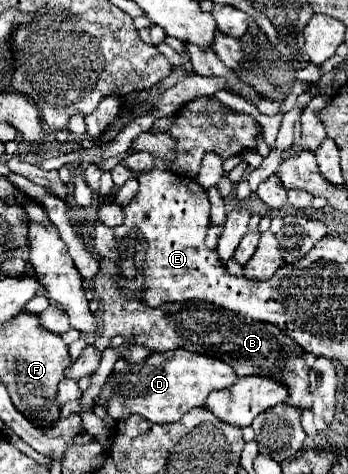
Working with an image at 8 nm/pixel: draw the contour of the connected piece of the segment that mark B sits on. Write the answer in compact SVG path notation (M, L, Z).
M101 256L99 258L99 274L95 278L95 292L101 304L101 332L93 346L97 350L105 350L113 336L123 336L127 344L141 344L153 352L165 352L173 348L185 348L191 352L203 352L215 358L225 360L235 368L239 376L245 374L263 374L271 376L289 386L291 396L287 404L309 408L309 366L303 360L303 348L287 338L279 328L265 322L249 320L245 322L235 312L227 310L181 310L181 304L163 304L163 308L147 308L139 294L143 290L143 278L137 276L131 282L119 280L115 274L115 264Z

